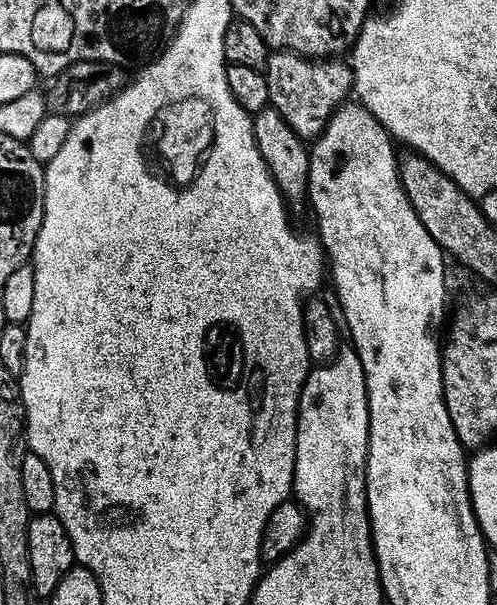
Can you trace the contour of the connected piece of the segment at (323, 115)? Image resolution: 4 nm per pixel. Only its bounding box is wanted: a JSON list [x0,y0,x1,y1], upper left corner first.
[264,49,354,141]

